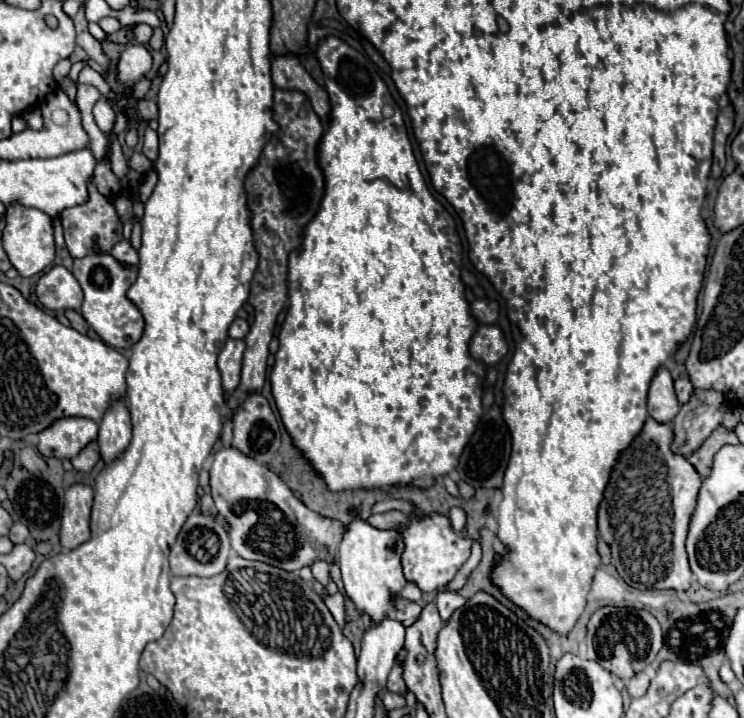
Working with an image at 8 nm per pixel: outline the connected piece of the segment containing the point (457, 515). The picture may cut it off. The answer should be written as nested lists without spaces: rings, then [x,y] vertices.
[[[451,508],[450,522],[456,532],[461,532],[465,527],[466,516],[461,508]]]

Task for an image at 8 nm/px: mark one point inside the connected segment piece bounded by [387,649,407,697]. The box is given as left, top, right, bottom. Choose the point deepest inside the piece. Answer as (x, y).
(395, 684)

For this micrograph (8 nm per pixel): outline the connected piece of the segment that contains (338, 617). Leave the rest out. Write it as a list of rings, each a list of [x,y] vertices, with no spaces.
[[[337,592],[334,595],[329,595],[326,597],[324,602],[332,613],[335,621],[338,623],[339,627],[343,629],[345,626],[344,613],[346,596],[340,592]]]

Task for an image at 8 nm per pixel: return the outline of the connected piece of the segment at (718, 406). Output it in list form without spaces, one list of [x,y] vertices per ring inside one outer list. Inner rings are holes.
[[[695,391],[673,421],[671,451],[689,459],[705,443],[705,439],[719,429],[725,415],[725,405],[727,399],[721,393]]]

